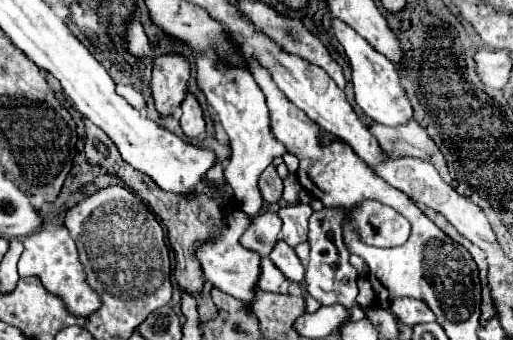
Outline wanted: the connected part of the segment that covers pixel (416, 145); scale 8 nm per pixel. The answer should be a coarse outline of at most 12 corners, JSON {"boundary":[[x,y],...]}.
{"boundary":[[419,123],[369,125],[387,157],[419,157],[451,183],[443,153]]}

